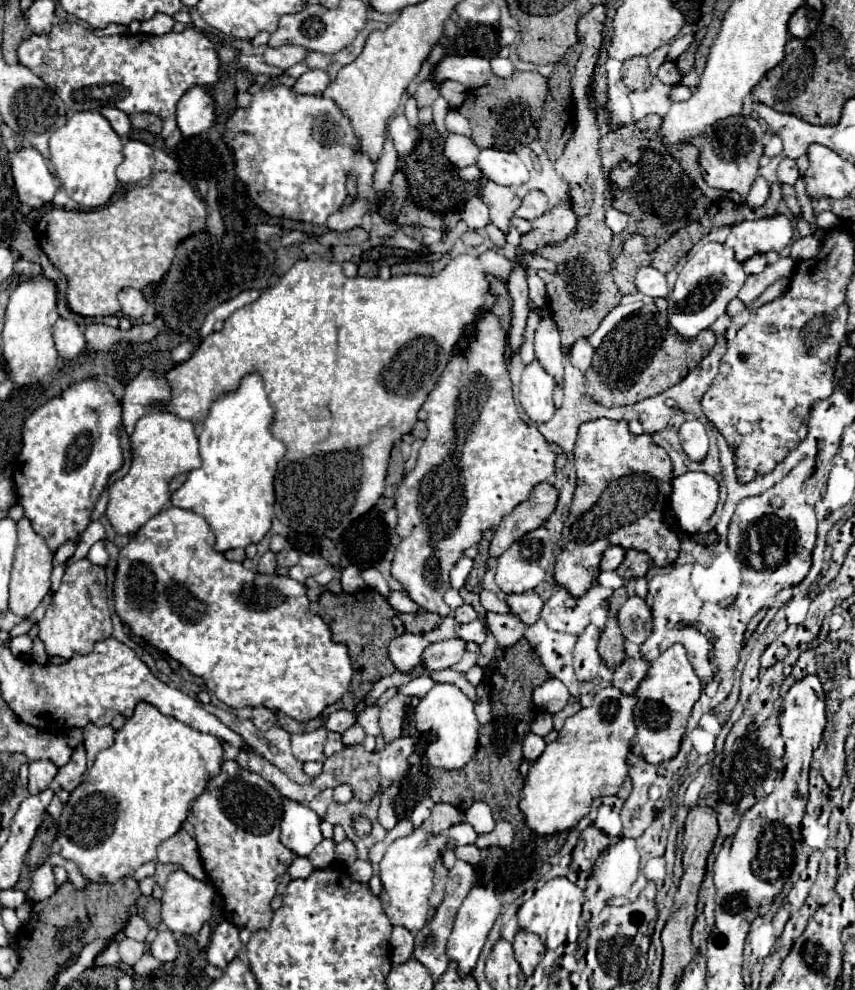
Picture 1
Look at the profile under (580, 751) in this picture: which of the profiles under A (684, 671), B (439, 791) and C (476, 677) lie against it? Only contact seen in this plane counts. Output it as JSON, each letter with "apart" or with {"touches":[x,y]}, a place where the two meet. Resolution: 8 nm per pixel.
{"A":{"touches":[633,723]},"B":{"touches":[518,801]},"C":"apart"}

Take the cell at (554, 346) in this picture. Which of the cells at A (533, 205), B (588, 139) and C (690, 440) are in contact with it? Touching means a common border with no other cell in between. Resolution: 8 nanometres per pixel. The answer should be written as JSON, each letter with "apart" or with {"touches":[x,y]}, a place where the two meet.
{"A":"apart","B":{"touches":[556,326]},"C":"apart"}

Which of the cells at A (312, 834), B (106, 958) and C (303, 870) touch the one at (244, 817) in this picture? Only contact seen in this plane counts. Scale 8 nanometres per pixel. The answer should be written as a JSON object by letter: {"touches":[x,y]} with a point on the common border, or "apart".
{"A":{"touches":[279,831]},"B":"apart","C":{"touches":[289,865]}}

